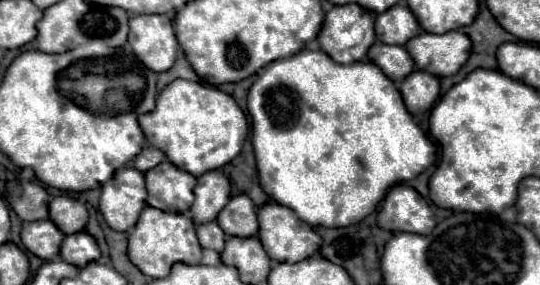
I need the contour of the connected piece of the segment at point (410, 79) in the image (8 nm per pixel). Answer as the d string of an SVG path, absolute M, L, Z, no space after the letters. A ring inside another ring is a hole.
M413 70L401 82L399 90L401 90L401 96L403 96L409 112L423 114L423 112L429 112L433 108L435 100L439 98L439 78L429 72Z

